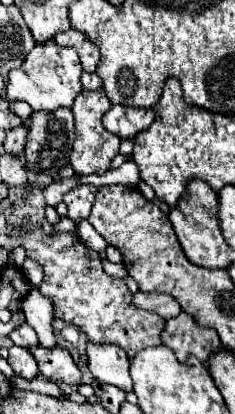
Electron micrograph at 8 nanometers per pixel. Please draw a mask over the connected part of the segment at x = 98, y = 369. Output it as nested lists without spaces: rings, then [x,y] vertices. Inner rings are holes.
[[[93,342],[87,344],[87,368],[97,382],[117,386],[125,392],[131,392],[133,382],[129,376],[129,358],[125,350],[119,346],[97,346]]]

